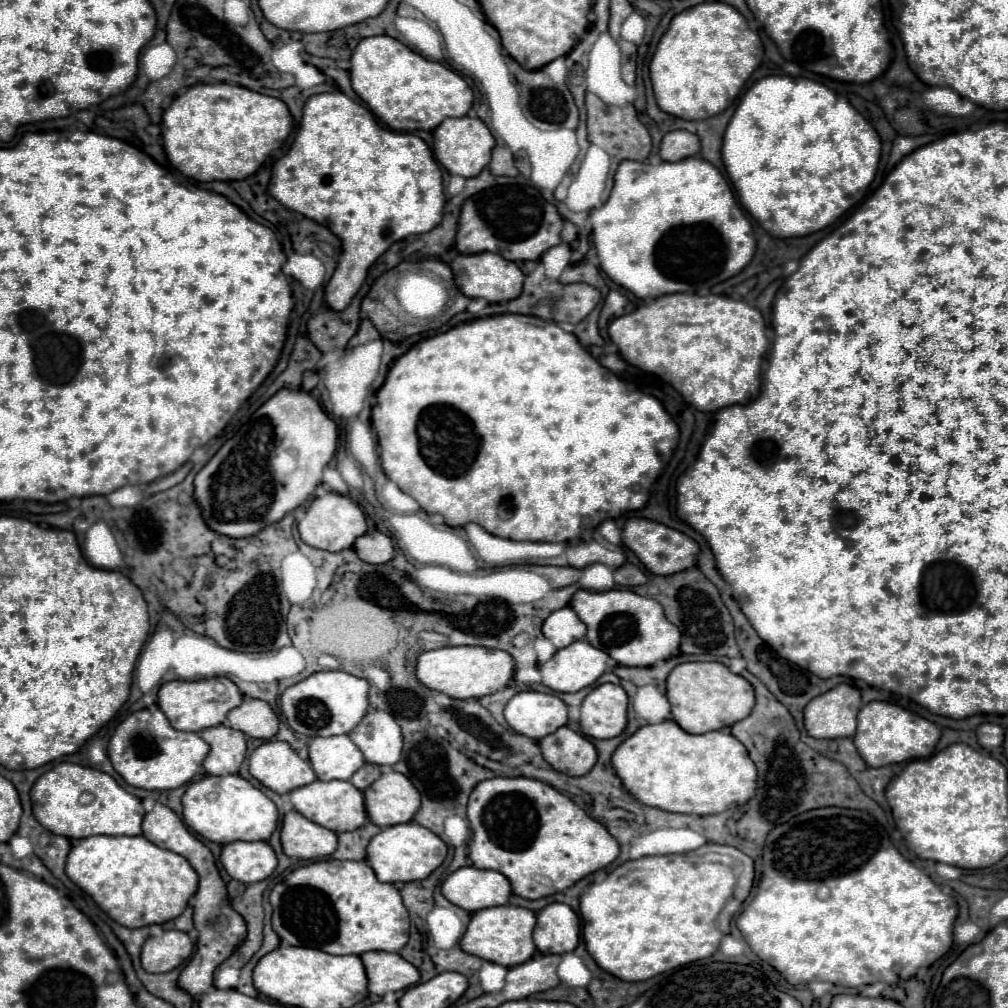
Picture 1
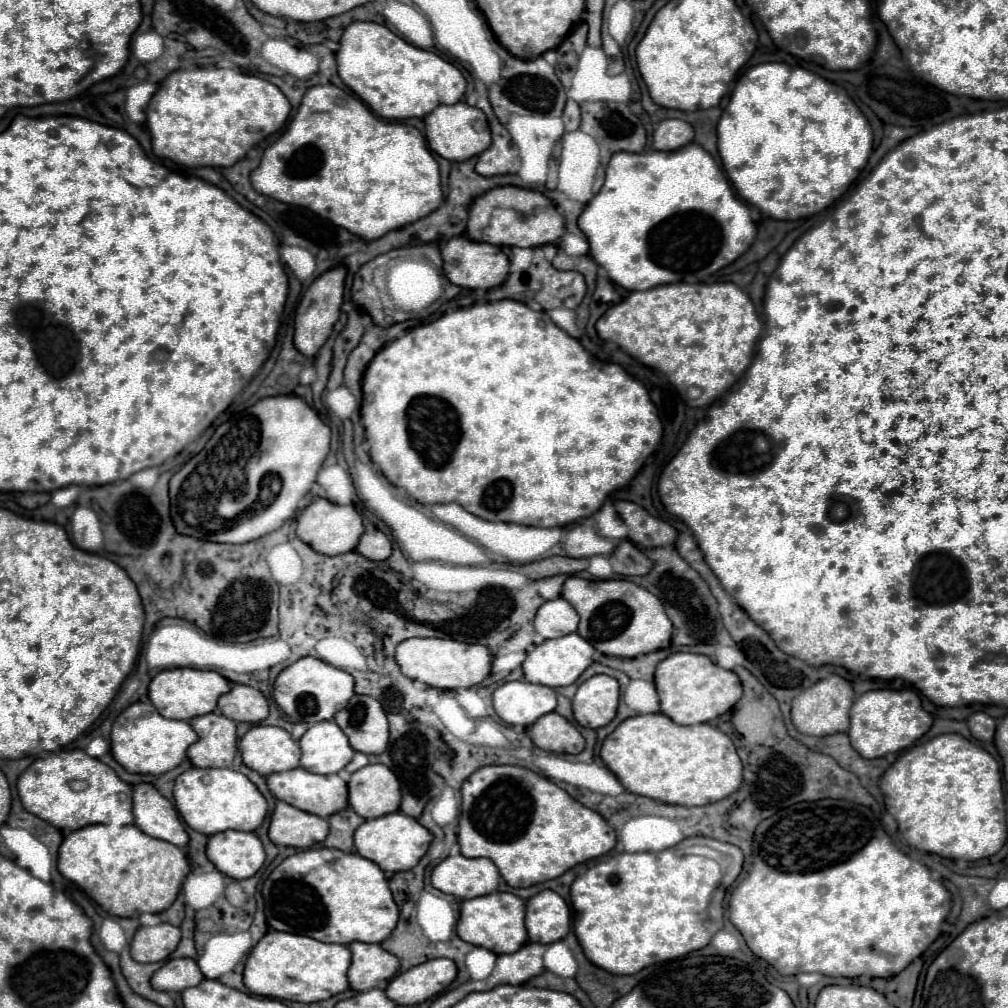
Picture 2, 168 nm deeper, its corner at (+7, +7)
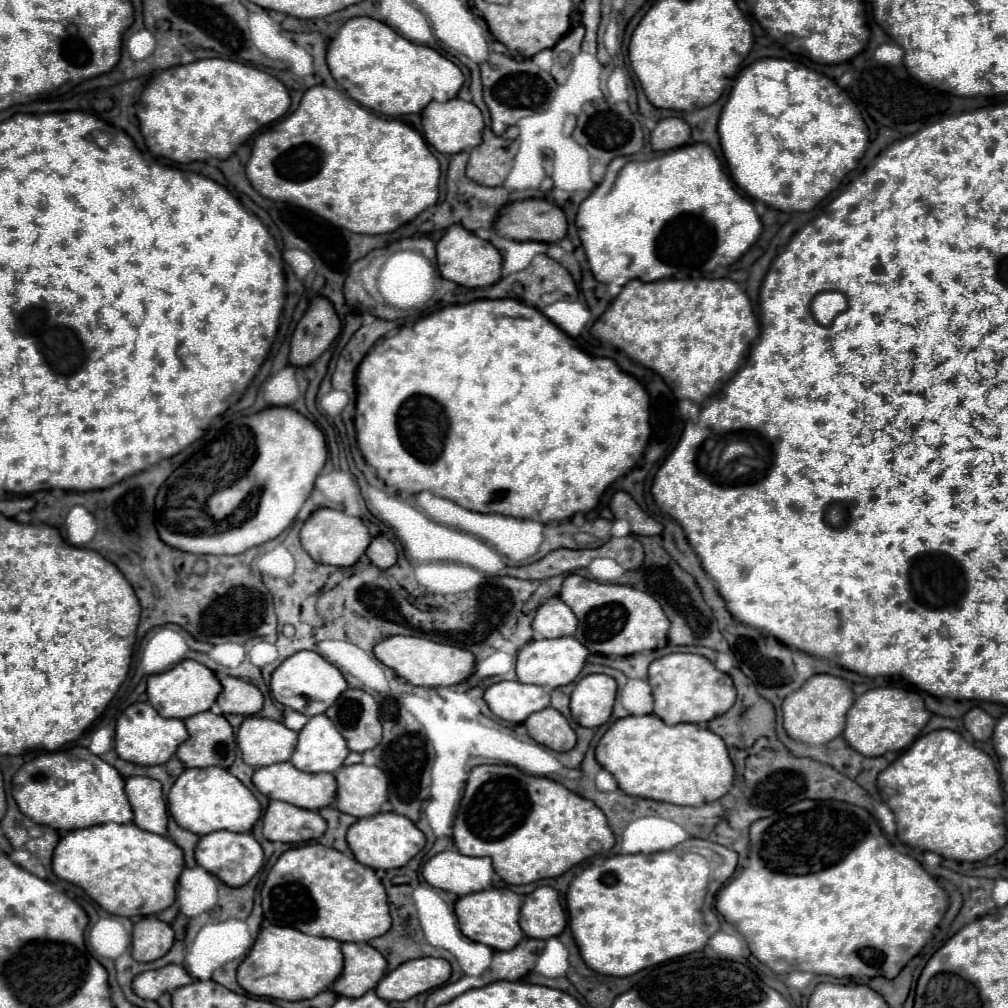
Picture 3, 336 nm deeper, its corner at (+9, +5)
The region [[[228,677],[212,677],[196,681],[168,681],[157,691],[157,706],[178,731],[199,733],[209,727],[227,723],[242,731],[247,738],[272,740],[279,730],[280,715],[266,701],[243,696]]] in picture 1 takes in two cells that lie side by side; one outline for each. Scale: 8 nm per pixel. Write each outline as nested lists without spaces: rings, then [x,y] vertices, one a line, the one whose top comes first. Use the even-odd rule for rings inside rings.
[[[212,677],[196,681],[168,681],[157,691],[157,706],[178,731],[199,733],[226,723],[228,712],[242,704],[243,694],[228,677]]]
[[[243,696],[242,704],[228,712],[226,723],[247,738],[272,740],[279,730],[280,715],[266,701]]]

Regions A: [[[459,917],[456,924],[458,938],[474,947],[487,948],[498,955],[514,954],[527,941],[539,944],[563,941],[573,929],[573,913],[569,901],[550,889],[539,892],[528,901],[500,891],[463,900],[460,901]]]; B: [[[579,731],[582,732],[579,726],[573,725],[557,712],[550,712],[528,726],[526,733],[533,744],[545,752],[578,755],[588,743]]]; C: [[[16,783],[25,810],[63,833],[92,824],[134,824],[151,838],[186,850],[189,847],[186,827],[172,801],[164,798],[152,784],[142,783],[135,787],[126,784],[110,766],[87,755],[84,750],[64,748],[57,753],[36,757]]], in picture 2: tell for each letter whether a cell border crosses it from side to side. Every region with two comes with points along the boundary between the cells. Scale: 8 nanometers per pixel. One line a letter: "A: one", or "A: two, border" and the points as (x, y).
A: two, border (526, 901), (523, 922), (528, 940)
B: one
C: two, border (134, 787), (131, 797), (134, 823)

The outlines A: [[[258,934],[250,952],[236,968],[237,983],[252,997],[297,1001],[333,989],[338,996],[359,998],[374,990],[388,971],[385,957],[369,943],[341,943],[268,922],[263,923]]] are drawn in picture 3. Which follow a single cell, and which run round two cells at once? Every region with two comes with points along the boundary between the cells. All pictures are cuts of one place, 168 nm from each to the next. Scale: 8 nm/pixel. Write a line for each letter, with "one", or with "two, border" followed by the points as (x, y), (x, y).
A: two, border (341, 943), (340, 952), (343, 961), (340, 973), (332, 982), (332, 988)

